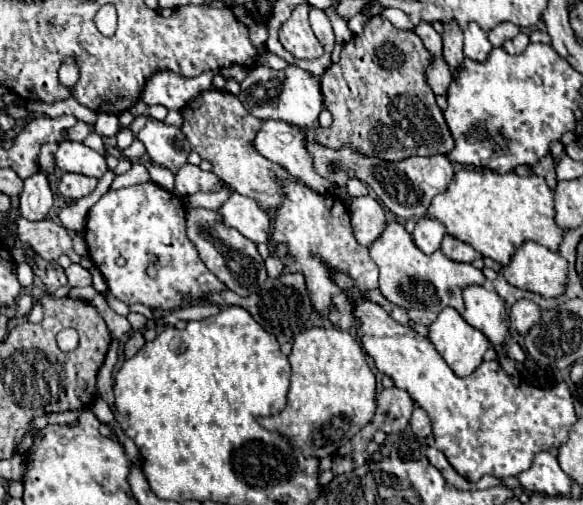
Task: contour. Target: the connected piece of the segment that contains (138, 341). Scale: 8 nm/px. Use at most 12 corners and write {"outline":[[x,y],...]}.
{"outline":[[140,331],[132,333],[124,345],[124,357],[136,355],[144,347]]}

